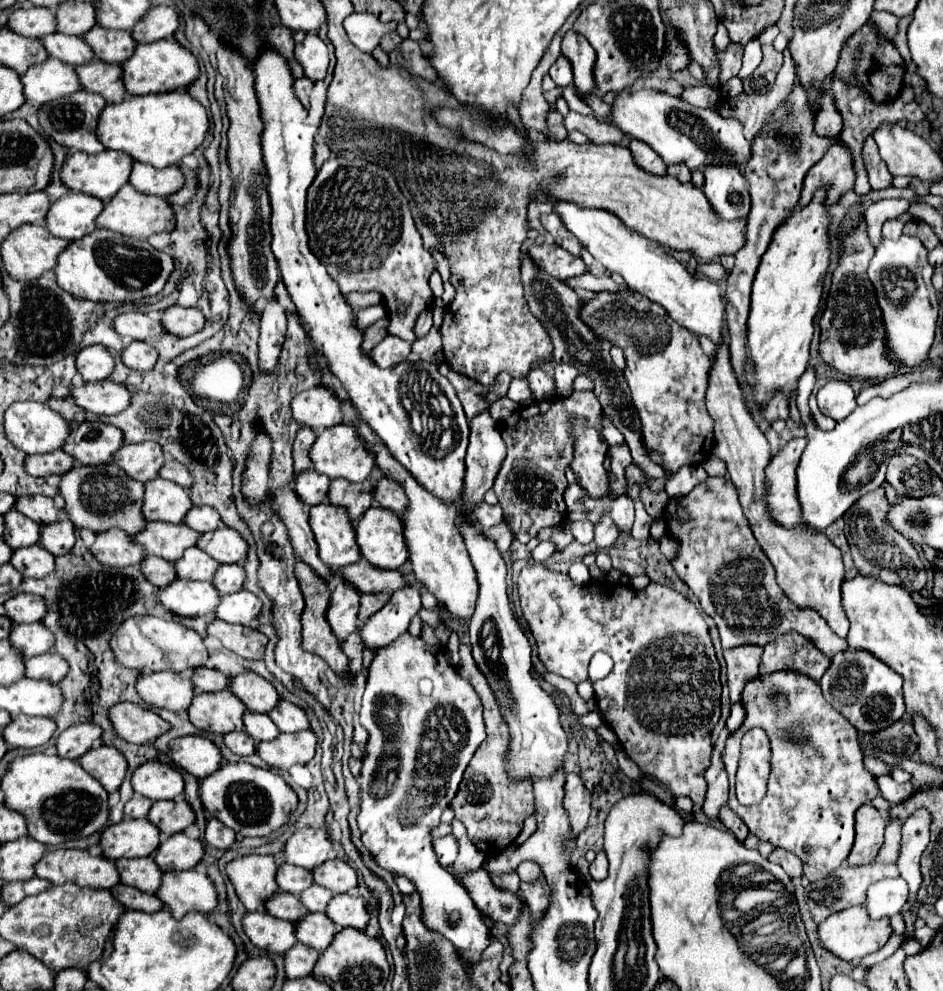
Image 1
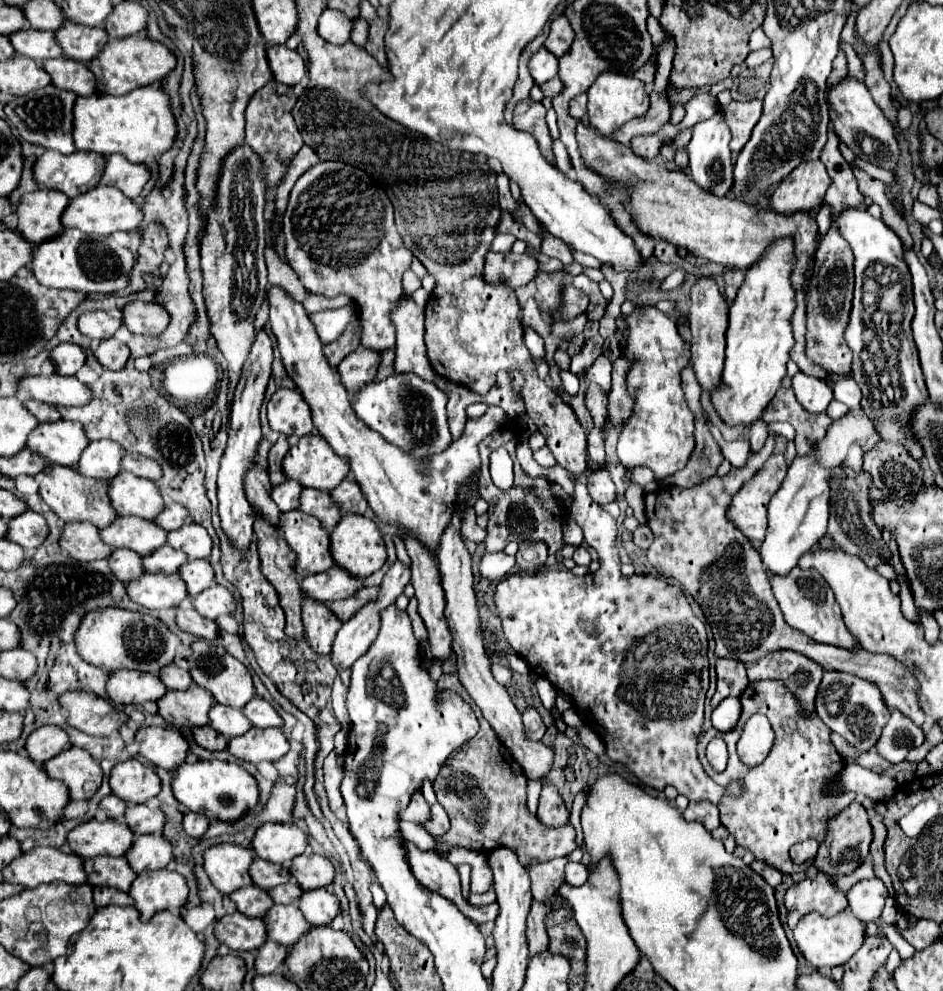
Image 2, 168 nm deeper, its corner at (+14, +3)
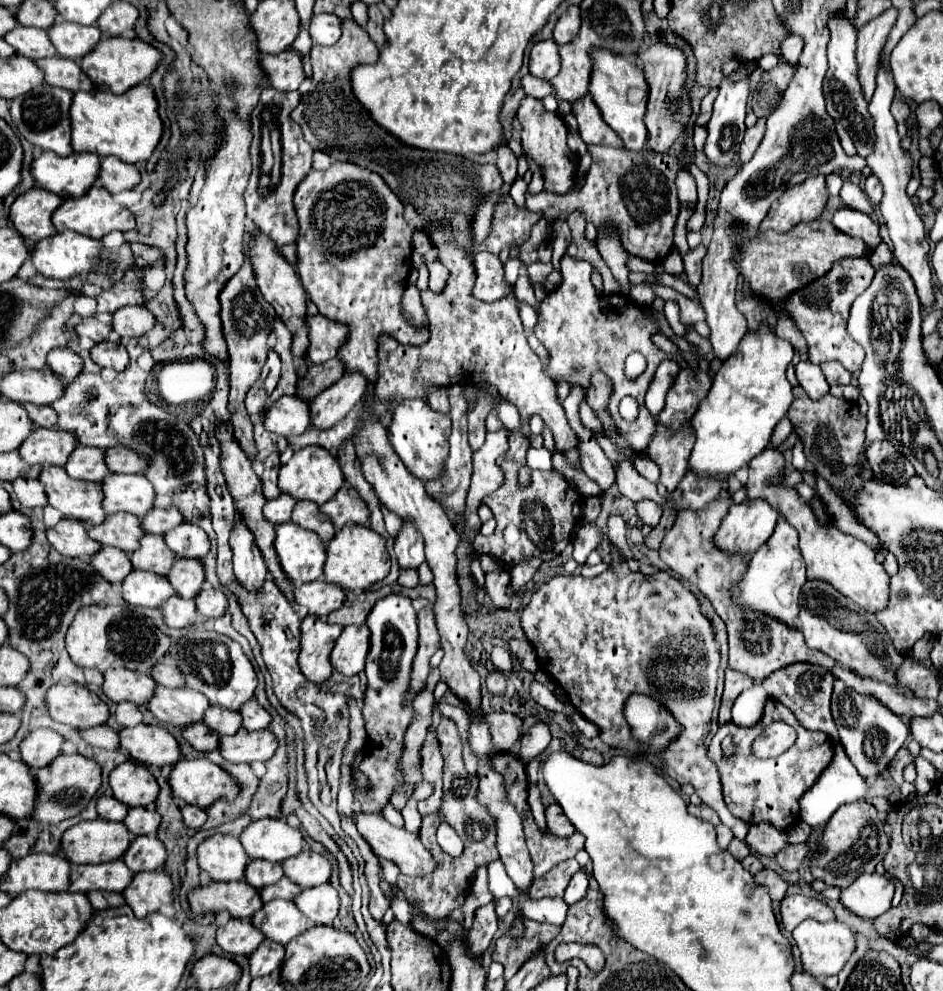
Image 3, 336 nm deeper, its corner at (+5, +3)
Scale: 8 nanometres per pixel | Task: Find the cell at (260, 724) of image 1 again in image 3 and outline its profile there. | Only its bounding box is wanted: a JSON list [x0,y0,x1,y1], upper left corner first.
[203,707,241,735]

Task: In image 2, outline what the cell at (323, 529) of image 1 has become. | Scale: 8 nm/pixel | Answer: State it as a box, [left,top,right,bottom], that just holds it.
[282,509,334,577]

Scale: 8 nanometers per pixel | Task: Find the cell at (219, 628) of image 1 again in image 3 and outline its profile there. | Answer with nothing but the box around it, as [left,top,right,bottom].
[161,595,199,629]

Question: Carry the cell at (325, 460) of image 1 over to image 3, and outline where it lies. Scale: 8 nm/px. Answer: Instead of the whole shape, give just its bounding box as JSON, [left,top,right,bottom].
[279,447,343,505]

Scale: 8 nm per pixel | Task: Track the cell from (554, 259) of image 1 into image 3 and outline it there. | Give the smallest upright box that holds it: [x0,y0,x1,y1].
[471,251,511,301]

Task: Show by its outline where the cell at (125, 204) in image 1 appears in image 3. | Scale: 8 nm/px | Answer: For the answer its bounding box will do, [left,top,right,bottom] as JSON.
[53,185,135,239]

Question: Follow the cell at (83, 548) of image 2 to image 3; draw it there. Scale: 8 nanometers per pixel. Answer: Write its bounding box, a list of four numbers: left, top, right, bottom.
[47,519,101,559]

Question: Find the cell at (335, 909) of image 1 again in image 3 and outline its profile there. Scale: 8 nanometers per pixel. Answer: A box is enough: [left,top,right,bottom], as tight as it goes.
[293,883,339,925]

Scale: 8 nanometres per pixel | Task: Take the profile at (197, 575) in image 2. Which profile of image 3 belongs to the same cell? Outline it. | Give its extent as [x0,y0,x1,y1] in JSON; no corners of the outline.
[167,559,205,599]

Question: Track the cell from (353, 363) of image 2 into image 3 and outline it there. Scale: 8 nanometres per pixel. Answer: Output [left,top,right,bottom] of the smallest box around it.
[311,375,367,431]

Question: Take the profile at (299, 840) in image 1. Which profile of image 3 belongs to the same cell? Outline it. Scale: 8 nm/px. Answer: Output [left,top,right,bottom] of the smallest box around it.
[239,819,303,863]

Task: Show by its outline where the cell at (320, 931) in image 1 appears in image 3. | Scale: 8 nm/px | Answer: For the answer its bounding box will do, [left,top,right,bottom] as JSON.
[251,899,309,945]

